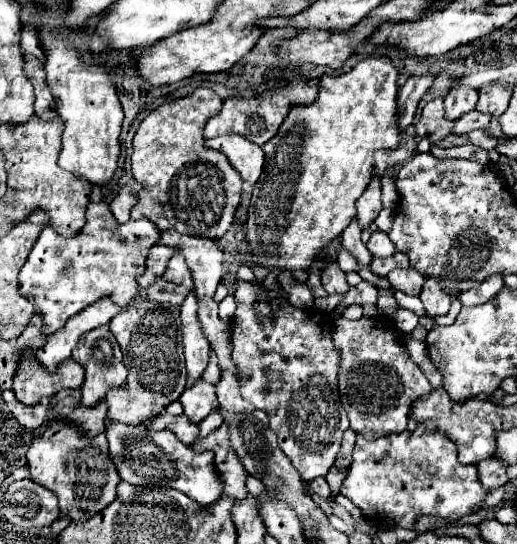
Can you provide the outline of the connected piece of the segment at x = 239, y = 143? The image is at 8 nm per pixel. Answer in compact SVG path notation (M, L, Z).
M224 134L218 138L208 138L204 140L204 144L208 148L224 152L230 164L240 172L240 176L248 184L256 184L264 166L264 152L258 144L250 142L248 138L242 138L240 134Z

